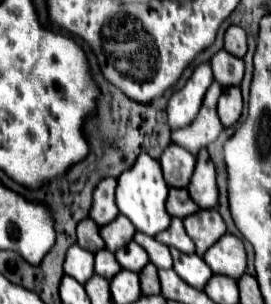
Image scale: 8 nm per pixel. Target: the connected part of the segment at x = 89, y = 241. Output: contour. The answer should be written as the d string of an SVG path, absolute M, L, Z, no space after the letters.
M84 218L78 224L78 246L88 252L98 252L104 248L104 240L100 238L100 226L92 218Z

